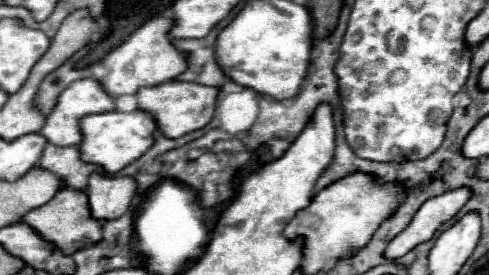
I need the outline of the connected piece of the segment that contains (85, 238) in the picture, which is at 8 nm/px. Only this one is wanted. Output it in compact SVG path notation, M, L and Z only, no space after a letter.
M61 188L47 204L43 204L41 208L35 208L29 214L25 214L21 218L21 222L31 226L43 240L55 244L65 254L75 254L77 250L81 250L81 246L97 244L103 238L101 224L89 216L85 192L73 190L73 188Z

